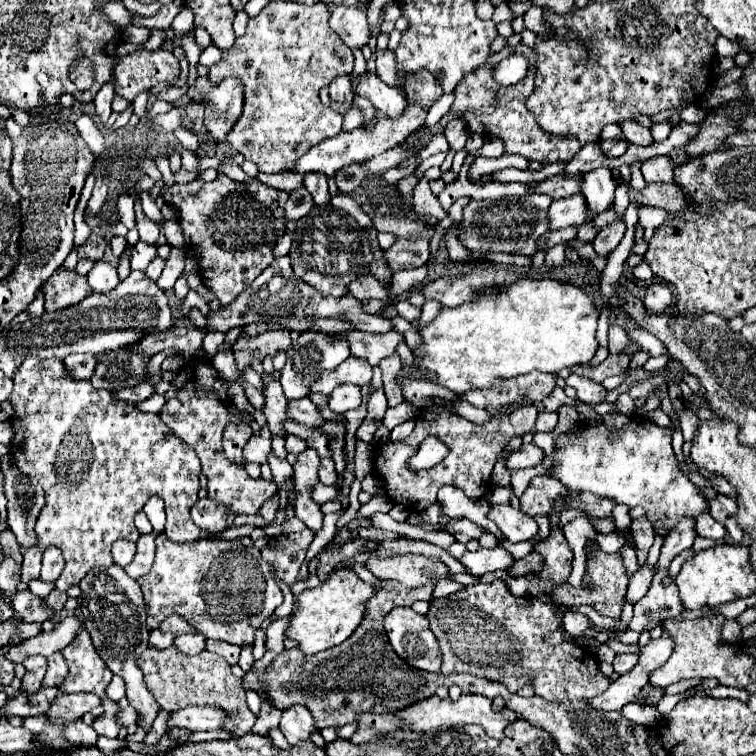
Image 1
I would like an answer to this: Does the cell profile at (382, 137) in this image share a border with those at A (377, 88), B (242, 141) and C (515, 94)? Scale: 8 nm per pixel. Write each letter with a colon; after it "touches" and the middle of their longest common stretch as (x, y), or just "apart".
A: touches (397, 116)
B: touches (314, 146)
C: touches (413, 132)

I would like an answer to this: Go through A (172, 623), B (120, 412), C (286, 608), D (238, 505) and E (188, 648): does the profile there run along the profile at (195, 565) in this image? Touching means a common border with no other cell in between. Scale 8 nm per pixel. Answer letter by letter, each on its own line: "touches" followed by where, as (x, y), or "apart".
A: touches (181, 617)
B: touches (183, 542)
C: touches (279, 588)
D: apart
E: touches (201, 633)

